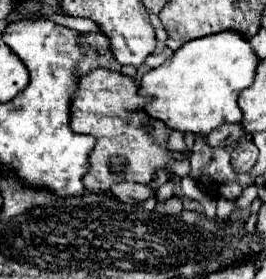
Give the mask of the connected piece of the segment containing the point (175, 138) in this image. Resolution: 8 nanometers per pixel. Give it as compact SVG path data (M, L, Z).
M170 130L167 148L172 151L184 151L186 146L184 143L183 134L177 130Z

